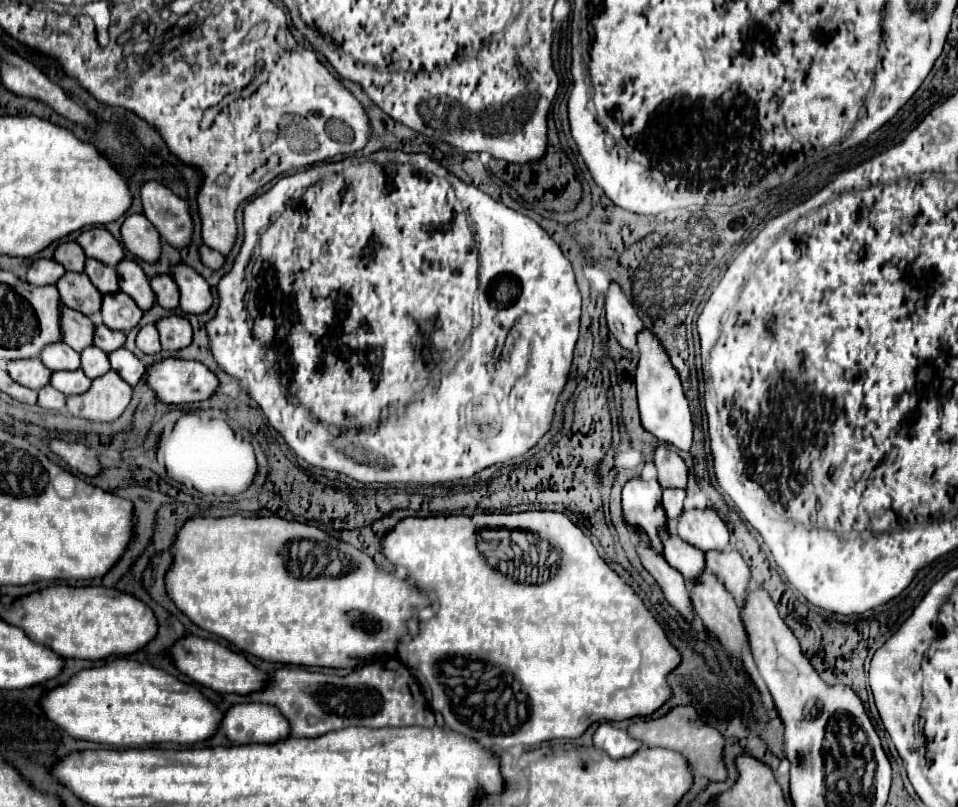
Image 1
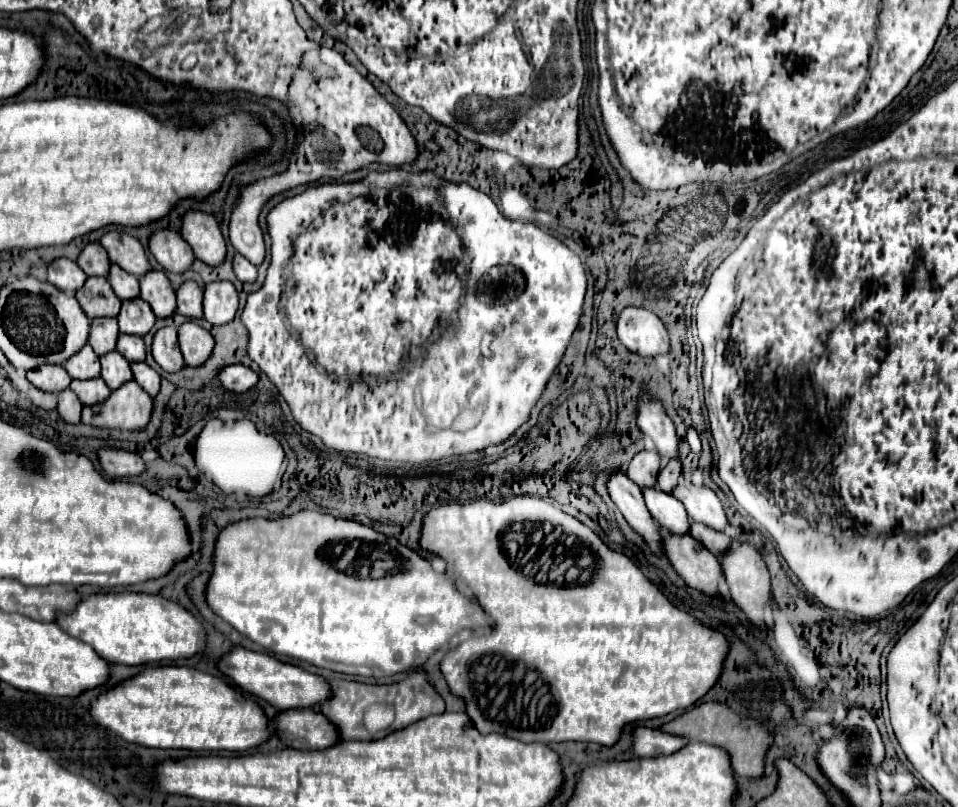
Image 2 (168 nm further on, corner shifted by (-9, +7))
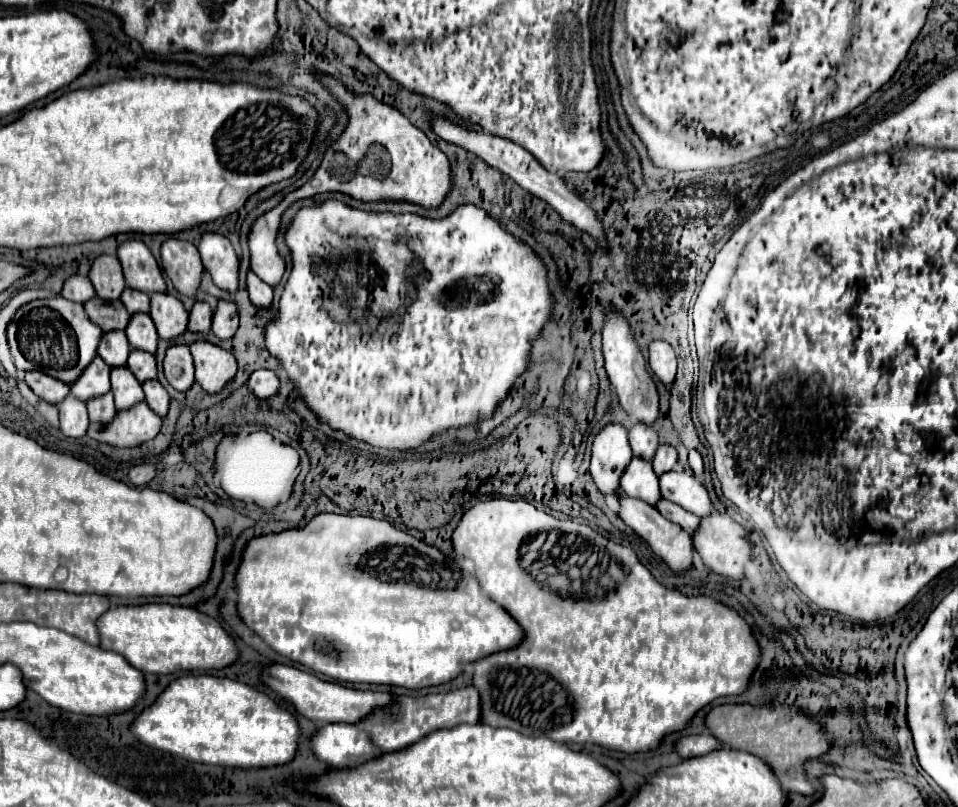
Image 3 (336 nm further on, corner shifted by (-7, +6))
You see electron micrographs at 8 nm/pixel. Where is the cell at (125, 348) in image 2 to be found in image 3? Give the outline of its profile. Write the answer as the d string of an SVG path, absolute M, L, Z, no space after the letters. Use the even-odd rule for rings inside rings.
M130 349L128 367L130 367L130 371L136 375L136 379L140 383L142 381L148 381L148 379L156 379L156 359L148 351Z

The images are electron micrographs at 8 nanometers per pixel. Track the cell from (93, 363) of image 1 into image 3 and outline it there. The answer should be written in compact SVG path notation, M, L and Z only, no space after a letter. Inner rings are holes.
M112 367L110 381L112 381L112 393L114 393L116 409L128 409L136 401L144 399L142 385L128 367Z

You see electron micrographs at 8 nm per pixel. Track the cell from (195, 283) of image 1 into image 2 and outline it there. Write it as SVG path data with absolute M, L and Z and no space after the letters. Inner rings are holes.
M212 282L204 290L204 318L212 326L234 320L238 312L238 292L232 282Z

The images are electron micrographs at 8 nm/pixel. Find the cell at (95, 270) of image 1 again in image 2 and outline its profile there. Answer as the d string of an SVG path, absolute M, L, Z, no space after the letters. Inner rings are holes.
M112 264L110 268L110 286L114 288L116 296L122 300L134 300L140 298L138 296L138 278L124 272L122 268L118 268L118 264Z

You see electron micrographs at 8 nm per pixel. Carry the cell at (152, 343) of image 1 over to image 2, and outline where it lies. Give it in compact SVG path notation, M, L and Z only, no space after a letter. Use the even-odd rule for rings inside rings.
M162 328L154 336L152 344L152 356L158 362L158 366L164 372L180 372L186 368L186 362L182 358L180 346L178 346L178 330L176 328Z

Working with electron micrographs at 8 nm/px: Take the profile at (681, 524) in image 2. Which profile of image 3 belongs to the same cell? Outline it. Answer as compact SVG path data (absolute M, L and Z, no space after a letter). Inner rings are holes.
M634 457L628 469L624 471L620 487L626 495L634 499L642 499L652 507L656 507L656 503L662 499L658 477L652 471L652 463L640 461L638 457Z

